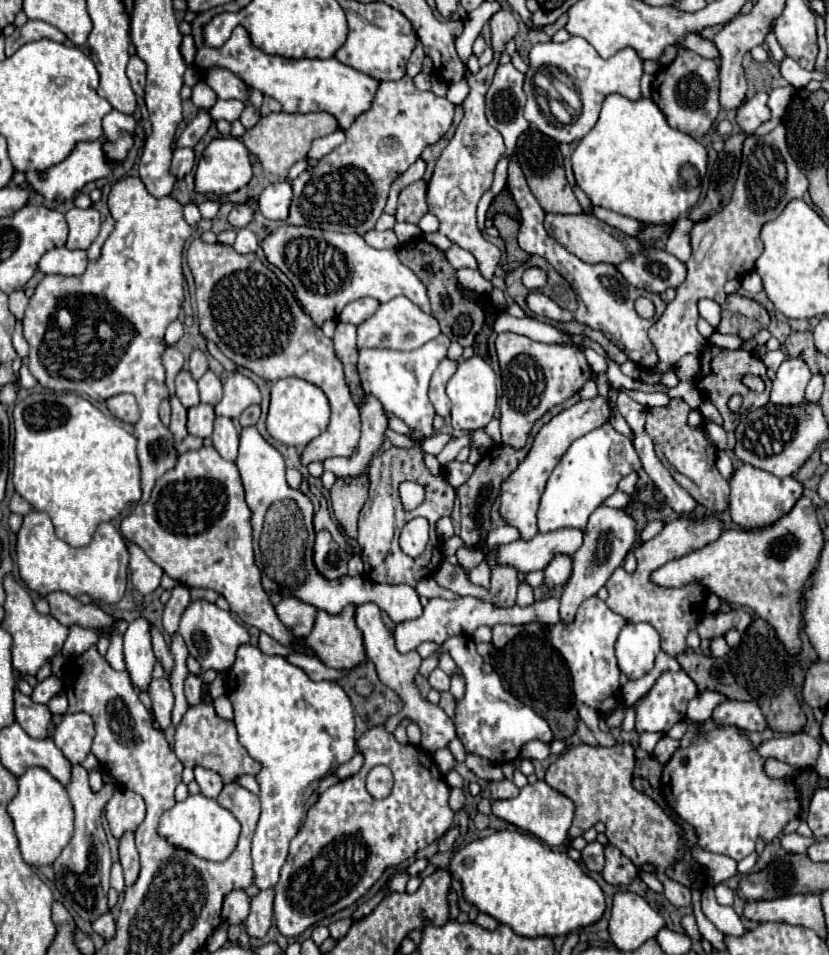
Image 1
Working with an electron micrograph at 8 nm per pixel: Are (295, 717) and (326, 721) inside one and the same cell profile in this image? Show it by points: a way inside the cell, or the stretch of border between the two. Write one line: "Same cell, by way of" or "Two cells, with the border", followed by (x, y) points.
Same cell, by way of (311, 718)

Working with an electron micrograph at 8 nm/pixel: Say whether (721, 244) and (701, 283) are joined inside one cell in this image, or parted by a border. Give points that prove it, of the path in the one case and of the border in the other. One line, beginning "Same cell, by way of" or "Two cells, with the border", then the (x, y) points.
Same cell, by way of (701, 279)

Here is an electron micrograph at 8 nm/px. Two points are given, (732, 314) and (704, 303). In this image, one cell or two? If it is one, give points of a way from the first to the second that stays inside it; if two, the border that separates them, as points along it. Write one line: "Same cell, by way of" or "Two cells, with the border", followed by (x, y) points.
Two cells, with the border (716, 329), (719, 325), (719, 322), (721, 321), (722, 308), (720, 307), (720, 305)

